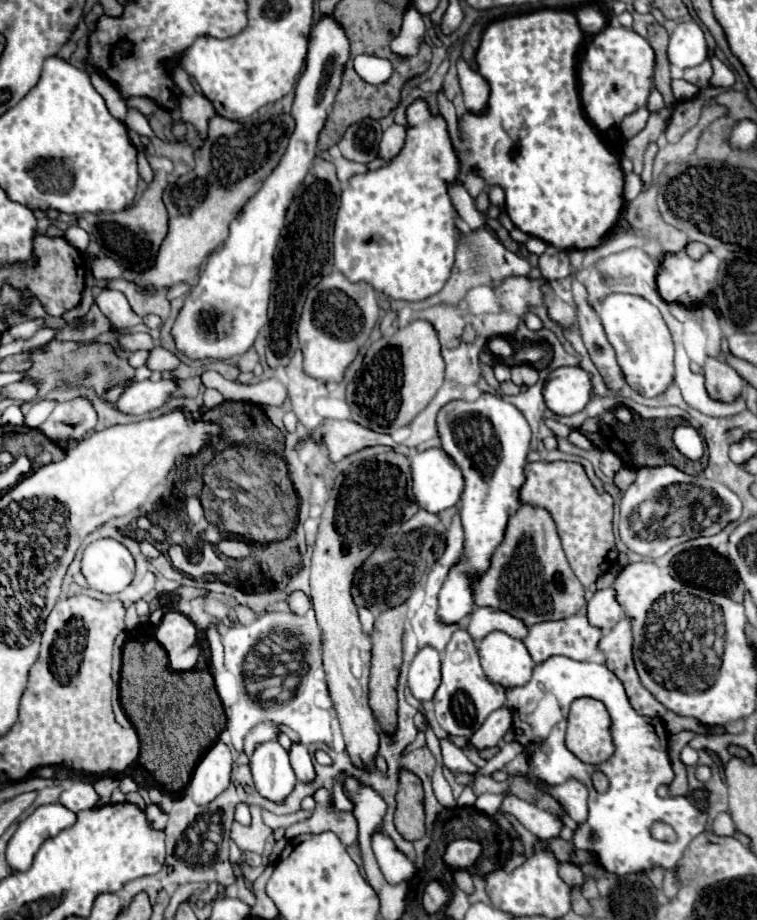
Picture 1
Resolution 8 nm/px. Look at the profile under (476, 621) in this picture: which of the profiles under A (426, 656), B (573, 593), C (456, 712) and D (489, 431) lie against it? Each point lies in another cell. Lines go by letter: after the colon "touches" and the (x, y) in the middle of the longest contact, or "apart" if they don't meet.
A: apart
B: touches (504, 611)
C: touches (469, 634)
D: touches (468, 615)

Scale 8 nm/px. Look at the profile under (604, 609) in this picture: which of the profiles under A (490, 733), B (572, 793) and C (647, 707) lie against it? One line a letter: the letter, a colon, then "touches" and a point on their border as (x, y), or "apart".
A: apart
B: apart
C: touches (615, 625)

